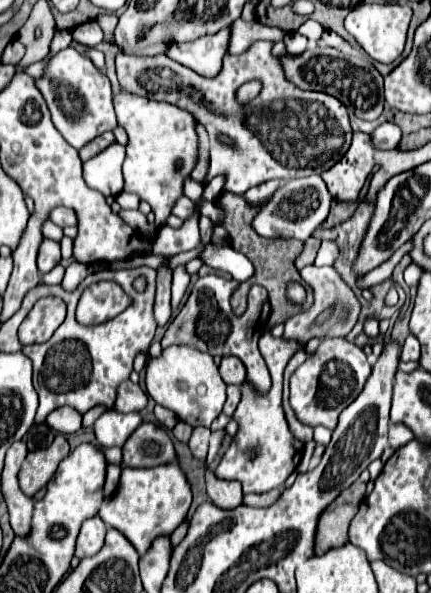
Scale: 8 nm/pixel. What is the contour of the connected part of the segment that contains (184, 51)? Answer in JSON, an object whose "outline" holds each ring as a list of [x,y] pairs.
{"outline":[[[223,29],[215,35],[203,35],[195,41],[169,43],[165,55],[203,77],[215,77],[221,71],[221,59],[227,53],[227,45],[229,29]]]}

